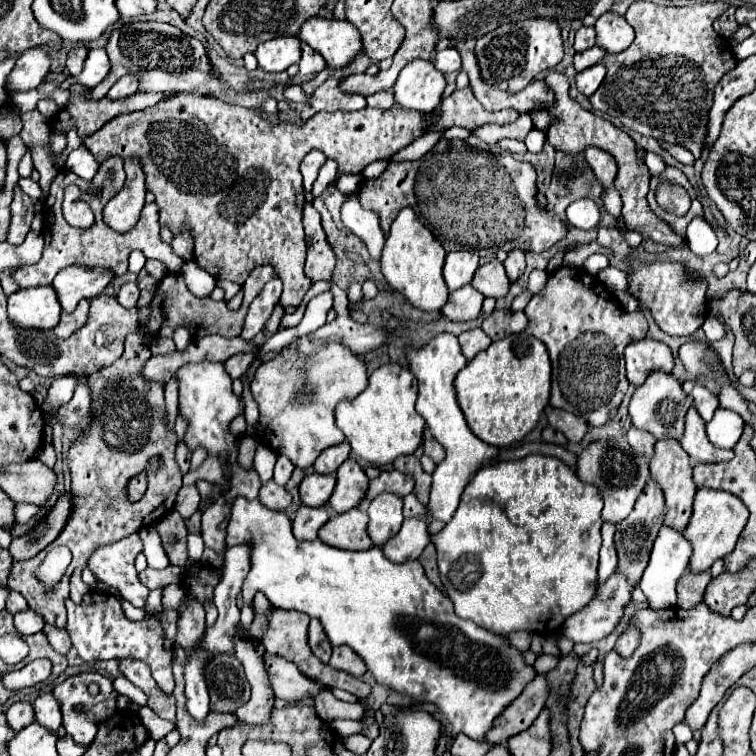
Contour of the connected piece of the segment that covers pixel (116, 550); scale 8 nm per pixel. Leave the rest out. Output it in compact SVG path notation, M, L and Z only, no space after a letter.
M135 532L131 536L125 536L119 542L105 544L93 550L87 562L87 568L93 572L93 576L99 582L117 588L121 596L127 602L131 602L135 608L143 608L145 598L149 594L147 586L139 582L135 566L133 566L135 556L141 550L143 550L143 542L139 534Z

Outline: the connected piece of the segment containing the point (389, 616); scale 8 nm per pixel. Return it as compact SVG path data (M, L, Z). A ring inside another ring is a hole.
M233 500L233 502L231 502L231 518L229 518L229 526L227 526L227 546L237 546L237 544L251 544L251 570L249 570L249 574L247 574L243 586L241 586L243 606L241 608L240 624L244 630L238 633L238 636L242 640L248 637L245 630L249 627L254 618L252 606L253 596L255 596L257 592L263 592L273 608L279 608L279 610L297 610L297 612L305 612L305 614L311 616L311 618L317 618L317 620L321 622L321 626L323 626L323 630L325 630L329 642L331 642L333 646L349 646L351 650L355 650L355 652L363 658L363 662L367 664L367 670L375 676L377 682L381 682L381 684L385 684L385 686L389 686L389 688L393 688L393 690L397 690L397 692L403 692L403 694L407 694L407 696L411 696L411 698L417 698L419 702L431 702L431 704L435 704L435 706L439 708L439 712L451 722L451 726L453 726L453 736L457 736L459 732L463 732L463 734L467 734L467 736L473 738L473 740L483 740L483 736L485 736L485 732L491 728L493 720L523 692L525 684L535 678L533 666L525 666L525 662L523 662L523 658L521 658L521 652L519 652L515 646L511 646L509 642L505 642L501 636L497 636L497 634L493 634L493 632L489 632L489 630L485 630L485 628L479 628L475 622L457 618L455 612L453 612L453 602L451 602L447 596L443 596L443 594L427 580L427 576L425 576L425 572L423 572L423 566L421 566L417 560L413 560L413 562L403 562L403 564L395 564L395 562L387 560L379 548L369 548L369 550L361 550L361 552L349 552L349 550L339 550L339 548L327 546L327 544L321 542L321 540L317 540L317 544L299 542L299 540L295 540L295 536L293 536L293 532L291 532L291 522L289 522L289 518L287 518L283 512L273 512L273 510L265 508L259 500ZM403 618L405 618L405 622L417 622L417 620L423 622L423 620L425 620L425 622L431 622L431 624L441 624L441 626L447 626L447 624L449 624L449 626L455 626L461 634L465 634L465 640L469 642L469 650L471 650L471 648L475 650L475 664L467 664L467 662L469 662L467 658L465 658L465 664L461 664L461 662L459 662L459 664L453 664L449 658L445 658L445 660L439 662L439 660L427 658L427 656L423 656L423 654L417 654L417 652L413 650L413 642L409 640L407 632L399 626Z

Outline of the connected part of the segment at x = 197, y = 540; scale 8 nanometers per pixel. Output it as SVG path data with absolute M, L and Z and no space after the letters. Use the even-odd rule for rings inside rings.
M189 534L187 544L191 548L191 560L201 560L201 554L203 554L203 548L205 548L201 534Z

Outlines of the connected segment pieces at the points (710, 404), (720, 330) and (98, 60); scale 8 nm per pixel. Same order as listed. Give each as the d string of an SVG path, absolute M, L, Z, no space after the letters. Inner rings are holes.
M683 382L683 390L687 396L693 398L693 406L697 408L699 416L709 422L713 418L713 412L719 408L719 400L713 392L709 392L705 386L697 384L697 382Z
M707 316L705 324L703 324L703 332L705 332L707 342L715 342L715 340L721 340L725 336L725 328L715 316Z
M93 48L93 50L89 50L89 54L87 54L87 58L85 58L85 66L83 66L83 70L81 70L81 74L79 76L71 76L69 80L65 80L61 84L62 87L71 86L71 84L81 84L81 86L87 86L87 88L91 88L91 86L95 86L95 84L99 84L107 74L109 74L109 58L107 58L107 54L105 54L105 50L101 50L101 48Z

